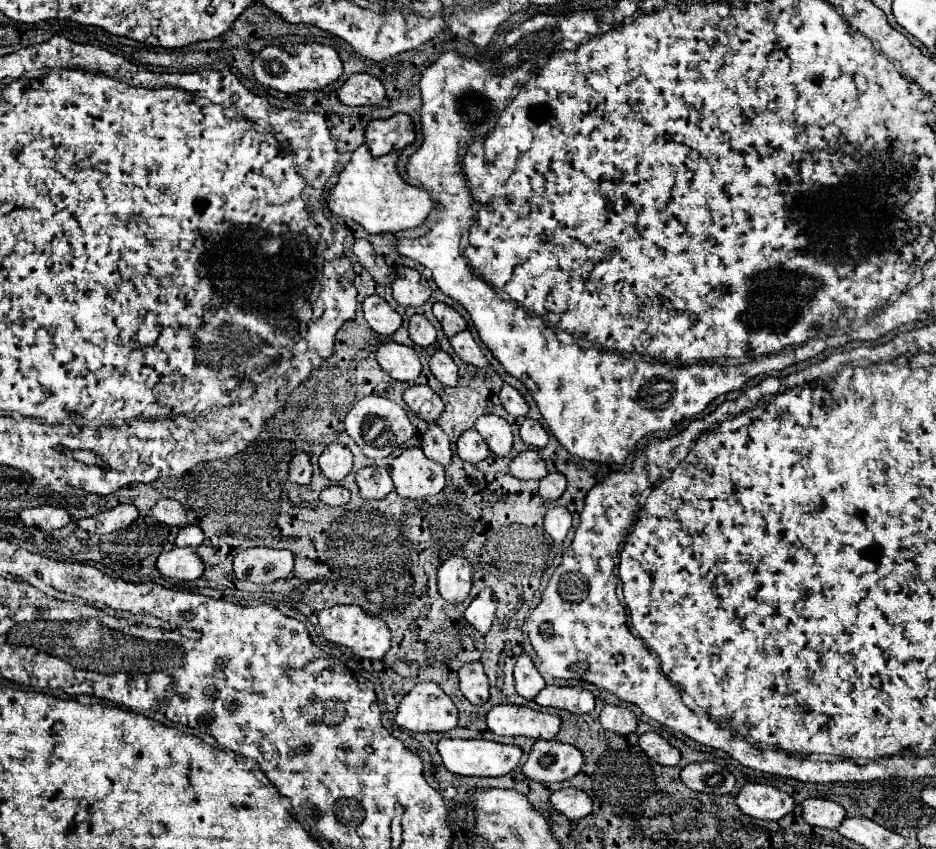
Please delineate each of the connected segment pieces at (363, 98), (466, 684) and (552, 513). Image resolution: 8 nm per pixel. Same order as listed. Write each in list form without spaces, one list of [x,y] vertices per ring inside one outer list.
[[[370,74],[350,76],[338,90],[336,96],[346,106],[372,106],[384,100],[384,86]]]
[[[480,662],[464,664],[458,670],[458,676],[460,676],[460,690],[472,704],[482,706],[488,702],[490,682],[488,682],[488,676],[484,674],[484,668]]]
[[[564,506],[550,508],[544,516],[544,530],[556,540],[562,542],[572,526],[572,514]]]

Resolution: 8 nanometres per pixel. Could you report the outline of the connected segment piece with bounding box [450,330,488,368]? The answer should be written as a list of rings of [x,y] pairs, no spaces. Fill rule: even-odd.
[[[462,330],[456,336],[452,336],[450,344],[452,344],[454,352],[458,354],[458,358],[464,360],[466,364],[472,364],[472,366],[478,366],[478,368],[488,364],[488,360],[484,358],[480,346],[476,344],[476,340],[472,338],[472,334],[468,330]]]

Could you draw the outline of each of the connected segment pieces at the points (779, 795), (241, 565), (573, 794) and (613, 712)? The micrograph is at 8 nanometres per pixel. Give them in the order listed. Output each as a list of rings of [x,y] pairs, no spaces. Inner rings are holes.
[[[744,784],[736,796],[738,808],[758,820],[780,820],[794,808],[794,798],[770,784]]]
[[[248,548],[234,558],[234,574],[238,580],[256,584],[270,584],[286,578],[292,572],[294,556],[290,550],[274,548]]]
[[[562,788],[550,796],[550,802],[570,820],[580,820],[592,814],[592,800],[588,800],[588,794],[584,794],[584,790]]]
[[[604,706],[600,712],[600,724],[616,734],[634,734],[638,726],[638,718],[632,710],[622,706]]]

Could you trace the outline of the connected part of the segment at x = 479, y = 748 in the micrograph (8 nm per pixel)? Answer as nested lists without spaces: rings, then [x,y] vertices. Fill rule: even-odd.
[[[448,740],[438,742],[444,766],[462,776],[504,776],[510,774],[522,758],[520,746],[498,744],[490,740]]]

